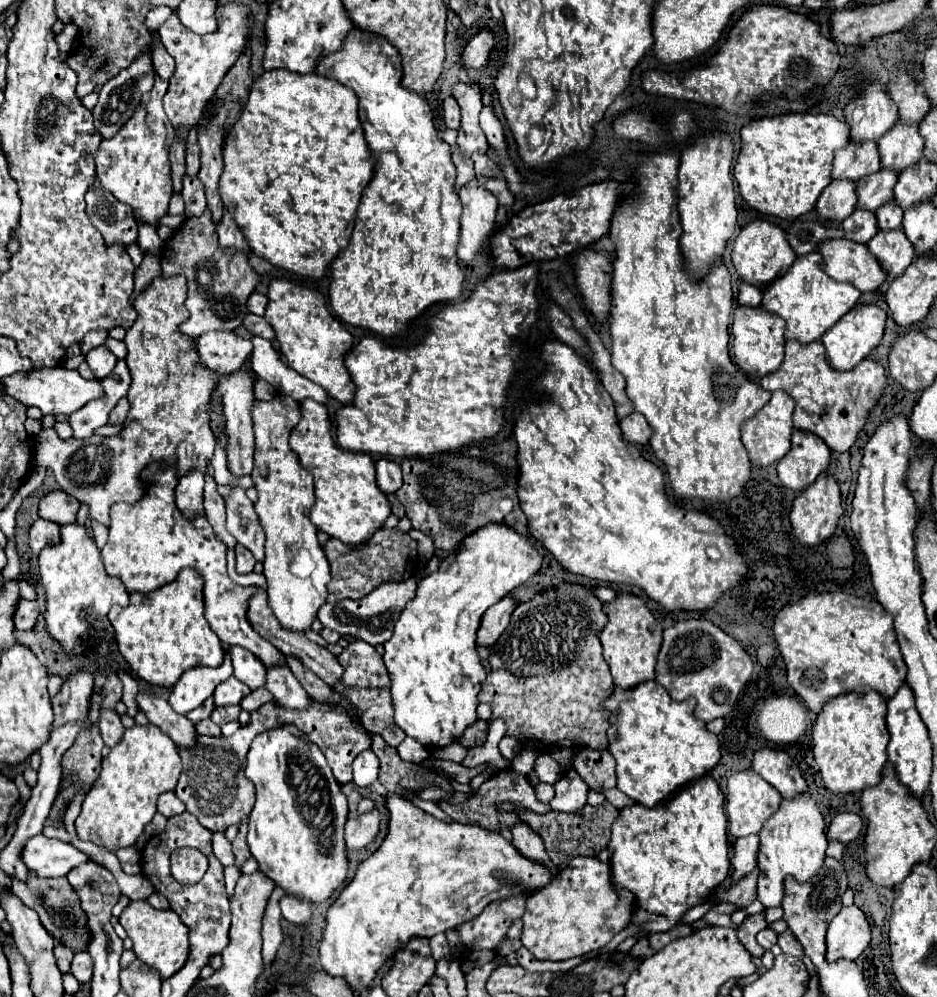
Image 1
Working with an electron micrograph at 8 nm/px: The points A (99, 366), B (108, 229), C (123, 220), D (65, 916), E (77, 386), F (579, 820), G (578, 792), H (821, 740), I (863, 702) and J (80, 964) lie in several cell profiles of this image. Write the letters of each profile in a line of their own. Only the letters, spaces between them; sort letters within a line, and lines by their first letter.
A
B C
D
E
F
G
H I
J

